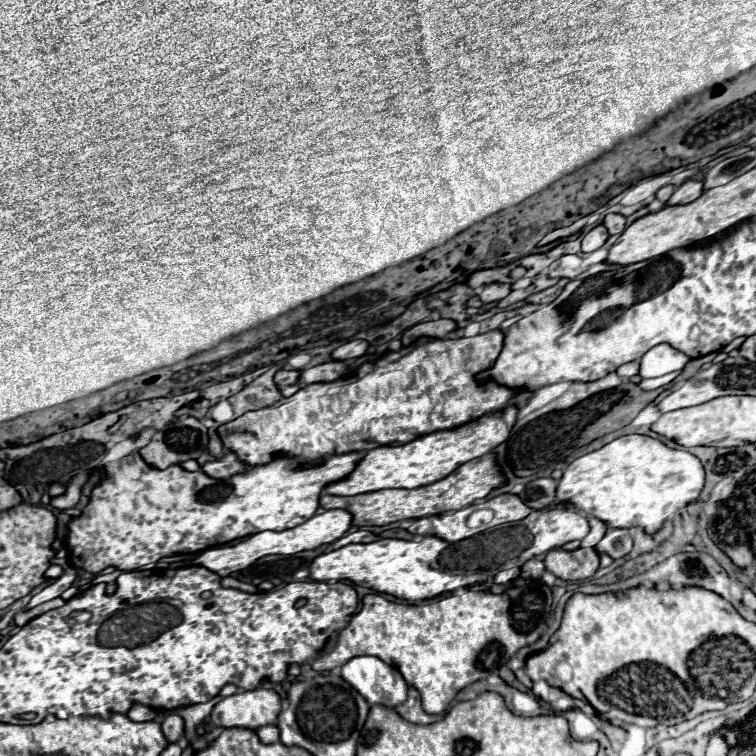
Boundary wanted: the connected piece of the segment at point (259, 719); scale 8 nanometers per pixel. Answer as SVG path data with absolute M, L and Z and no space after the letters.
M255 688L223 698L219 704L215 704L211 720L215 726L223 728L239 726L257 730L261 726L275 724L279 712L281 712L281 696L275 690Z

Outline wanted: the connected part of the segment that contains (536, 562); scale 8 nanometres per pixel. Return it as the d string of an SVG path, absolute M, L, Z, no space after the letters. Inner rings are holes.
M533 558L533 560L527 560L523 566L521 566L521 576L523 578L531 578L531 580L539 580L541 574L545 572L545 566L539 558Z

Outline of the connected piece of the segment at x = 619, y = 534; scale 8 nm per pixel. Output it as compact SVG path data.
M619 528L619 530L609 530L603 540L595 546L595 550L599 554L609 554L613 560L621 558L621 556L627 556L633 548L633 540L629 536L629 530L625 528Z

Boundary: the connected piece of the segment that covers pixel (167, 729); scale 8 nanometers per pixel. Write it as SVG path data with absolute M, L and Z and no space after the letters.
M171 714L171 716L167 716L161 724L163 724L163 734L165 734L165 738L167 738L169 742L181 740L181 736L183 736L183 718L181 718L181 716Z

